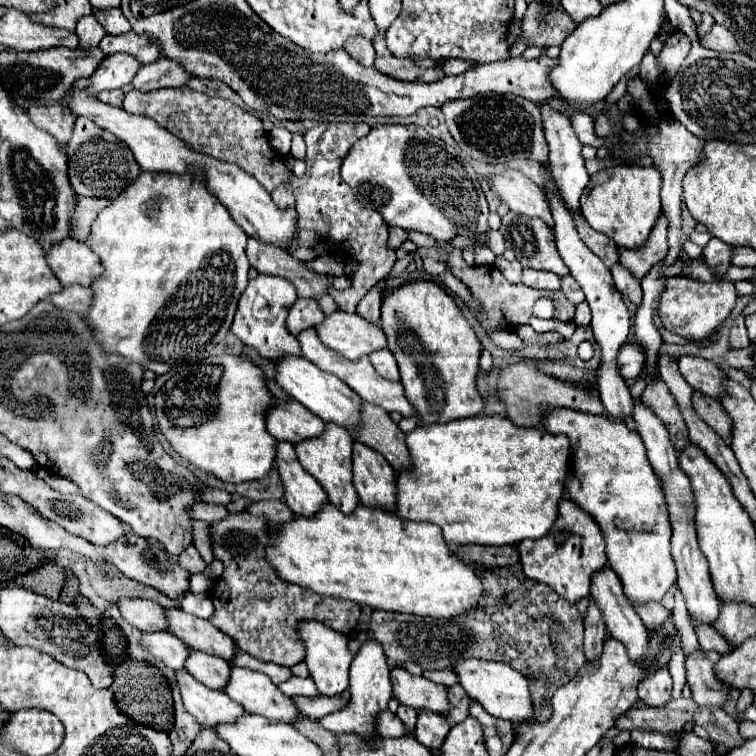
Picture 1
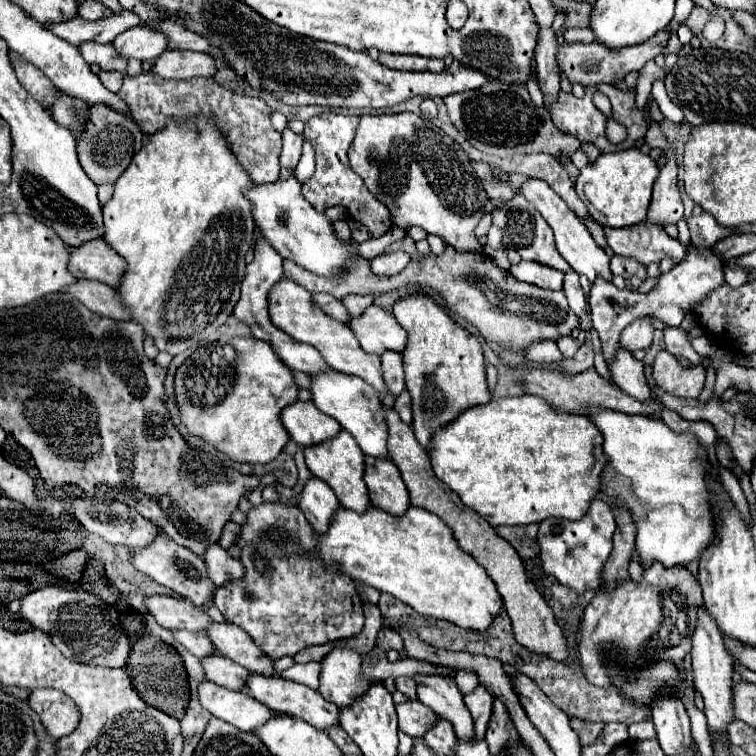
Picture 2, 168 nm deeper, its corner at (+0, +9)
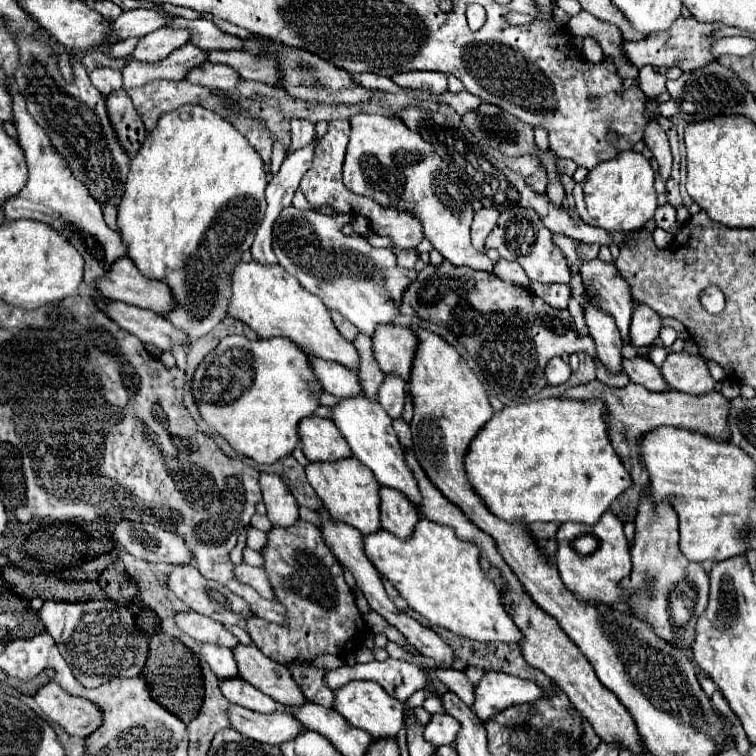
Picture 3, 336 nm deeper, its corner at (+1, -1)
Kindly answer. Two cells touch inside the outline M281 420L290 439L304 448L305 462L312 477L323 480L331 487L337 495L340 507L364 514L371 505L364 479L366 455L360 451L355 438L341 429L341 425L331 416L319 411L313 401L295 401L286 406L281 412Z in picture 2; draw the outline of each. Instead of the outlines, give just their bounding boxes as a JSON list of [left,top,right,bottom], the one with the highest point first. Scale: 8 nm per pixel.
[[281,401,342,449],[304,430,371,514]]

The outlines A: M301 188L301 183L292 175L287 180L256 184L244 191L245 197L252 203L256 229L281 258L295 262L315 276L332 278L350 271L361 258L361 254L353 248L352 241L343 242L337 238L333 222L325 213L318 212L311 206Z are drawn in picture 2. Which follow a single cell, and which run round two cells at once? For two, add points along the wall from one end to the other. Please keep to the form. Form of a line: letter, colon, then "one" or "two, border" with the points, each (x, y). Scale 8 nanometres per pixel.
A: one

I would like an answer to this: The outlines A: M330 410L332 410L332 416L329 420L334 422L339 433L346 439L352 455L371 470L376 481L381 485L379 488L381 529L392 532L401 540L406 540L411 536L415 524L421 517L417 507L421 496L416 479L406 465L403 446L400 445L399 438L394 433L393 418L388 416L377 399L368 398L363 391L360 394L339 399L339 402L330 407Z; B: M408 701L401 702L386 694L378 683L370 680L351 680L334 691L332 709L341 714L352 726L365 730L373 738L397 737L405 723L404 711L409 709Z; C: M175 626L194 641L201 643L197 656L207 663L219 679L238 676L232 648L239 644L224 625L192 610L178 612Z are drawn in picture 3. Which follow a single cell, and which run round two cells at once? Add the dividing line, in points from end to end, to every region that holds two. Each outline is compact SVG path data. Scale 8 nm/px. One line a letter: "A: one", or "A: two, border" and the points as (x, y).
A: two, border (381, 486), (385, 485), (401, 491), (416, 506)
B: one
C: two, border (201, 643), (209, 642), (231, 648)

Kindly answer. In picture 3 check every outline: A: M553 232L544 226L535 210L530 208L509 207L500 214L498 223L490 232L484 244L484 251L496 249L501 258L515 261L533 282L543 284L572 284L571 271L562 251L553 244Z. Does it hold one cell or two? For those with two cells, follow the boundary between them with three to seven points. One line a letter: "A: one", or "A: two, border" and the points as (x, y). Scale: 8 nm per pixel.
A: one

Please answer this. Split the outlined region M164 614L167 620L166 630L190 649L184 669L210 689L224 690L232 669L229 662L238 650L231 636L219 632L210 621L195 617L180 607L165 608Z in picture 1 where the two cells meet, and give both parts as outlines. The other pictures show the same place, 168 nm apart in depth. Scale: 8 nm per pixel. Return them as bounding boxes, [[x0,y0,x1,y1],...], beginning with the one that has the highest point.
[[164,607,238,662],[184,649,232,690]]

